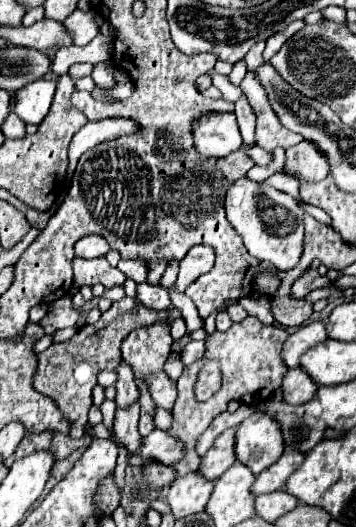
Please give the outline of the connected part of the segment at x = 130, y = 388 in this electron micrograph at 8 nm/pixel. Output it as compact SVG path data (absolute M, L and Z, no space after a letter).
M123 362L121 368L117 370L117 374L119 374L119 380L115 384L115 388L117 388L115 404L119 408L129 408L139 400L137 386L135 386L135 380L133 380L133 372L129 372L129 366Z

